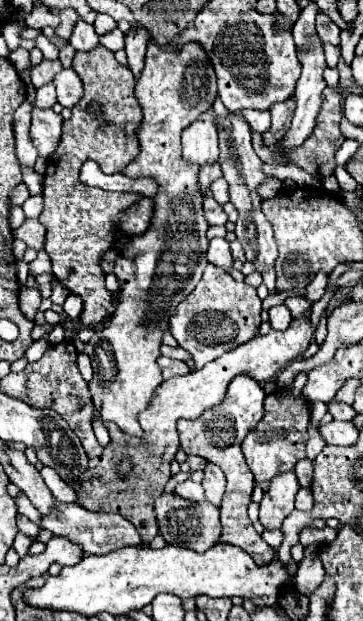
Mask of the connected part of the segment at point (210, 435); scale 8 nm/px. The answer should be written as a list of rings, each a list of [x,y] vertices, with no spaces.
[[[236,376],[230,386],[228,394],[222,400],[222,404],[206,410],[200,418],[188,422],[180,420],[178,422],[178,434],[180,434],[180,446],[186,454],[196,454],[206,458],[208,462],[220,466],[220,470],[226,476],[226,494],[222,498],[220,506],[220,522],[222,522],[222,534],[220,542],[232,544],[248,552],[258,566],[266,566],[274,558],[274,548],[270,548],[262,536],[254,530],[250,518],[248,518],[248,504],[252,502],[252,490],[254,490],[254,476],[250,468],[244,462],[242,456],[242,440],[246,438],[248,432],[256,428],[260,418],[264,416],[264,390],[256,380],[250,380],[248,376]]]

